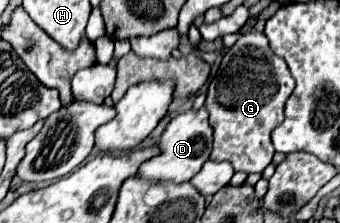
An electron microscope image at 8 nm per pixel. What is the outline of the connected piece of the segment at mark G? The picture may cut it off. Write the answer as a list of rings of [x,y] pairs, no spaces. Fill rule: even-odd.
[[[247,35],[225,53],[215,79],[209,83],[205,109],[213,127],[215,145],[211,159],[229,161],[235,171],[263,173],[273,159],[271,131],[285,119],[285,103],[295,87],[287,63],[269,47],[247,47]],[[279,83],[279,89],[277,89]]]

